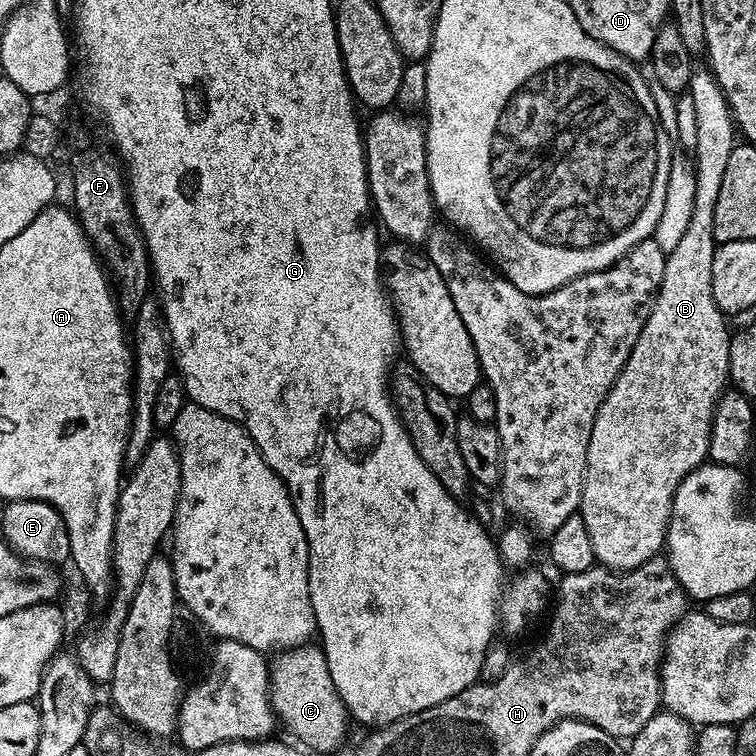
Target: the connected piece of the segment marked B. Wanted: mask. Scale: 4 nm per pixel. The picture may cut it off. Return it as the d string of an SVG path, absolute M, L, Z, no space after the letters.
M697 67L689 80L687 92L690 98L694 98L694 111L696 111L697 132L694 146L690 150L694 157L696 166L696 186L694 188L694 214L690 214L690 226L686 226L686 234L682 234L678 246L674 246L672 252L667 253L664 258L664 277L660 292L656 301L652 303L650 314L646 318L646 326L642 326L642 334L638 334L638 342L634 342L634 350L630 350L630 358L622 366L618 378L612 384L612 389L606 394L604 407L601 408L599 416L594 418L594 430L590 430L590 446L586 454L586 474L582 486L582 498L580 499L580 510L578 515L582 522L586 522L586 530L590 533L590 543L594 546L596 564L605 568L611 568L618 572L632 572L642 562L650 562L661 555L668 538L668 523L672 513L674 494L678 486L686 478L686 474L693 472L700 464L708 460L708 447L710 446L710 430L712 429L712 415L716 409L716 403L726 391L729 383L728 367L730 366L730 331L725 313L714 302L714 290L712 289L712 263L717 250L716 239L712 233L714 226L714 205L718 202L718 189L722 187L722 178L726 174L726 162L730 154L736 149L738 143L738 129L736 121L732 117L732 109L728 106L728 100L724 97L724 91L720 89L716 75L707 67Z

